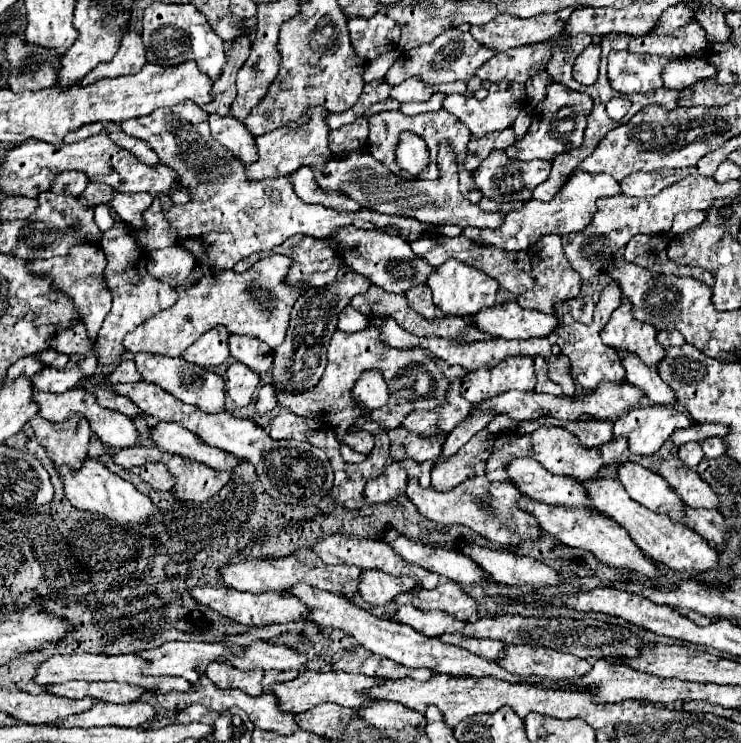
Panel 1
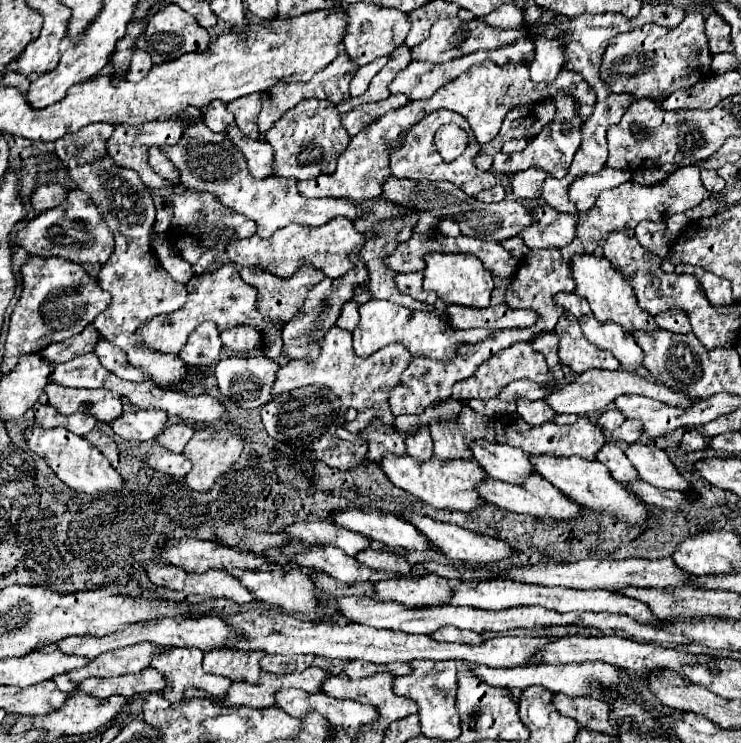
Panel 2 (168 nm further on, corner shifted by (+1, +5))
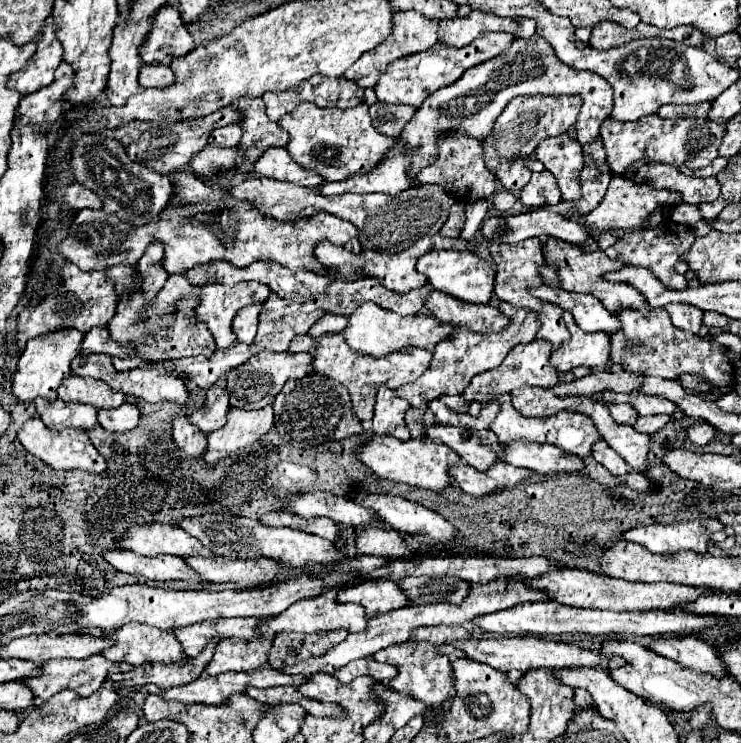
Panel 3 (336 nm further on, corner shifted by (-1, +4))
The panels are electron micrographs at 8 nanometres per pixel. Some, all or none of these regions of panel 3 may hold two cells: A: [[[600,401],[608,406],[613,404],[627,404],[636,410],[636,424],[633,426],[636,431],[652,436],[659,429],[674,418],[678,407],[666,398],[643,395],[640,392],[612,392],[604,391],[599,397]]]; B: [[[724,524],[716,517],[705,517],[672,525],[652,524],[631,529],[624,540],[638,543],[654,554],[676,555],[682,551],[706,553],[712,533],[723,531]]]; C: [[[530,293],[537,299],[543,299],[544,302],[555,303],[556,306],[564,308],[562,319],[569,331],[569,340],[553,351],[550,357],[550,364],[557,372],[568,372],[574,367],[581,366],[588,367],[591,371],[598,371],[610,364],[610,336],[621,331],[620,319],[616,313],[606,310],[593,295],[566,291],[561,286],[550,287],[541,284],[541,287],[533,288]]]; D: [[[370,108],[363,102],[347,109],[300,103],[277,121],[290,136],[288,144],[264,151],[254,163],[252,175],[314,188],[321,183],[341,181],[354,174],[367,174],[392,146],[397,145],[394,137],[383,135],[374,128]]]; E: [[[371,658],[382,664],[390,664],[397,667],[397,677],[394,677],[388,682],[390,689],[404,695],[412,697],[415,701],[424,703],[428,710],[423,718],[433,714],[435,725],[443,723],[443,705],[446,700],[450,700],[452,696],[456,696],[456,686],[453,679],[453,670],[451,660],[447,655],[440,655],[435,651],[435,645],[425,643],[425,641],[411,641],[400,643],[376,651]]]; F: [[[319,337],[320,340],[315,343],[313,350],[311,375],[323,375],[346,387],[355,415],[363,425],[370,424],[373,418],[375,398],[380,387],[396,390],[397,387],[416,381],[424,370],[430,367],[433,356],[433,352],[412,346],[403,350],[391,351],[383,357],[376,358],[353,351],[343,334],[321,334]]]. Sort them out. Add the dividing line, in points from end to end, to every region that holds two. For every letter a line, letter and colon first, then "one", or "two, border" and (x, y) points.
A: two, border (639, 416), (664, 414), (673, 417)
B: one
C: two, border (564, 310), (566, 309), (572, 315), (573, 320), (584, 330), (600, 330), (609, 336)
D: two, border (285, 147), (285, 150), (296, 162), (305, 168), (314, 170), (325, 181)
E: one
F: one

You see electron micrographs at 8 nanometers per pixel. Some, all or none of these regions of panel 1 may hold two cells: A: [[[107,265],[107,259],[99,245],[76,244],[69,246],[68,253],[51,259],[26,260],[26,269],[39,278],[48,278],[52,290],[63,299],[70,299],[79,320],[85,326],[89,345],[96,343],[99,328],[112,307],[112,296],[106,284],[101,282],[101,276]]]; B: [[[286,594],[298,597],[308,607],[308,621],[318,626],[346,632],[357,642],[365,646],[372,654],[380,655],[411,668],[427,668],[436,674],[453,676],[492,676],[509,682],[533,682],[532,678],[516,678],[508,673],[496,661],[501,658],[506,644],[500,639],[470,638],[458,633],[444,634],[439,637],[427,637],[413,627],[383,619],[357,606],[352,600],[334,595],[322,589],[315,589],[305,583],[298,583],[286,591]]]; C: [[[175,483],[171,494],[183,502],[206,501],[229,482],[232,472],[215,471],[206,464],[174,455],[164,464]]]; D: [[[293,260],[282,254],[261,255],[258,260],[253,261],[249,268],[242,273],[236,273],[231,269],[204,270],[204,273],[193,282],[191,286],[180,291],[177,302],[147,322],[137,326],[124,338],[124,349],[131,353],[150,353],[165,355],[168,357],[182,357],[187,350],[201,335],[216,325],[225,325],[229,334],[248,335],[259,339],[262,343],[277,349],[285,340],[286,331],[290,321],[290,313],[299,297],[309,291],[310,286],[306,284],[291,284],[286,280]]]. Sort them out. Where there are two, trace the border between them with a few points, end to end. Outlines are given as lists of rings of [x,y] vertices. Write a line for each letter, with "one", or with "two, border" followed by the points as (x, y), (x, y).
A: one
B: two, border (438, 637), (444, 641), (450, 641), (453, 644), (467, 648), (495, 662)
C: one
D: one

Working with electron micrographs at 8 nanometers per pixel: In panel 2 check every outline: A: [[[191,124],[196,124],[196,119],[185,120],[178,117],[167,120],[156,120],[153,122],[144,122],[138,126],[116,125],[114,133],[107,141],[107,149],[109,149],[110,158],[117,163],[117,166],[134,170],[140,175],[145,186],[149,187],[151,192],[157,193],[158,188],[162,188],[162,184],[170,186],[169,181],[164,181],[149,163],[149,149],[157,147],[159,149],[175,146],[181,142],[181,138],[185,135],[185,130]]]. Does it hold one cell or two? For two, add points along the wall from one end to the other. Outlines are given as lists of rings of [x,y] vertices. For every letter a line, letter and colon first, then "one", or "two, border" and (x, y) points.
A: one

